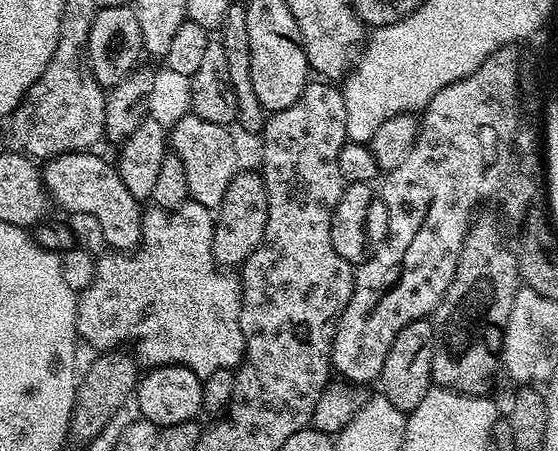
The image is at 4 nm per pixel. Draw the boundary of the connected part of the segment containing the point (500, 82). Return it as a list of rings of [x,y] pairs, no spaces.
[[[516,46],[501,47],[475,73],[439,89],[435,97],[419,115],[417,141],[403,157],[403,162],[391,169],[380,180],[379,194],[387,205],[389,236],[366,263],[356,268],[353,276],[351,301],[343,309],[337,321],[333,338],[332,370],[342,375],[349,385],[369,383],[380,376],[383,361],[387,361],[387,349],[391,341],[399,337],[399,329],[432,316],[437,310],[443,293],[455,277],[459,253],[465,244],[469,225],[475,218],[480,203],[494,199],[505,207],[509,219],[524,220],[526,211],[534,206],[539,175],[539,155],[530,146],[529,134],[518,124],[516,84],[514,70],[519,63]]]

